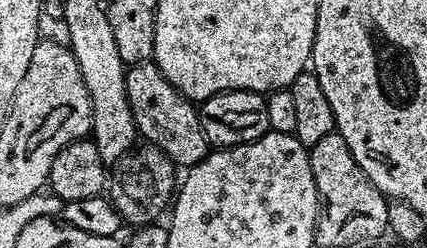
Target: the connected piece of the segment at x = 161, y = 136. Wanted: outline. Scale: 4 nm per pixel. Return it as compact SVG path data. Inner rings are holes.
M154 61L140 62L127 71L127 99L135 117L138 137L144 143L156 146L176 167L190 168L197 165L209 153L209 143L201 128L196 103L190 102L154 64Z

